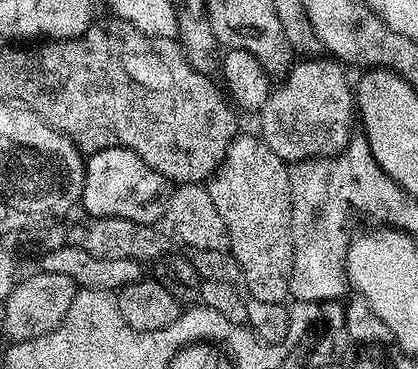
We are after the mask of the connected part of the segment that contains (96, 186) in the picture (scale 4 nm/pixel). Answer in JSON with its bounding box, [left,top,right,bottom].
[80,147,172,224]

